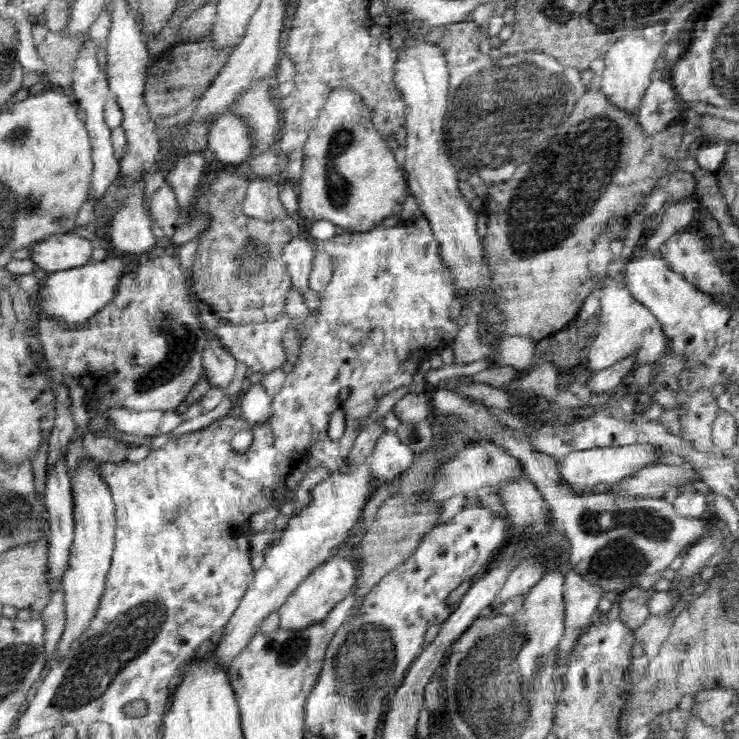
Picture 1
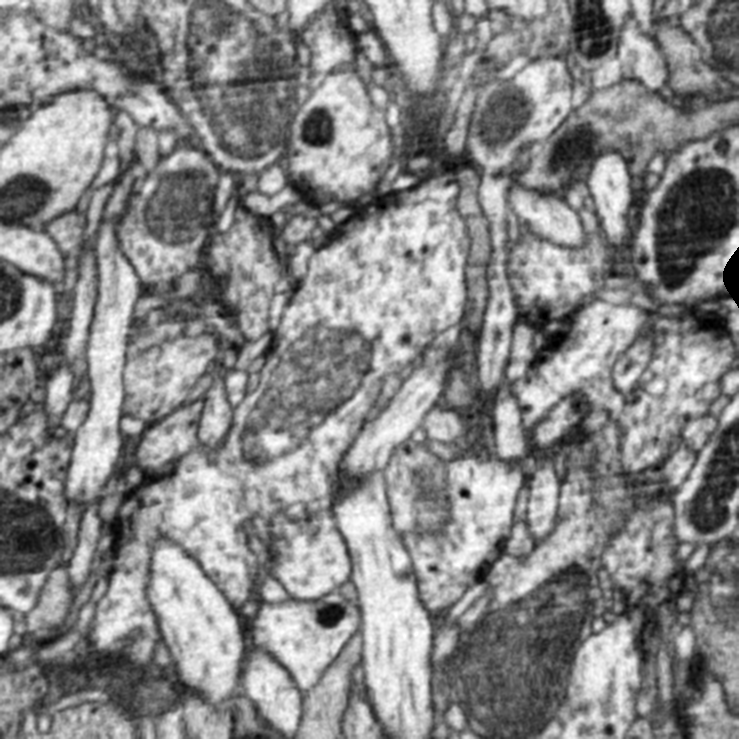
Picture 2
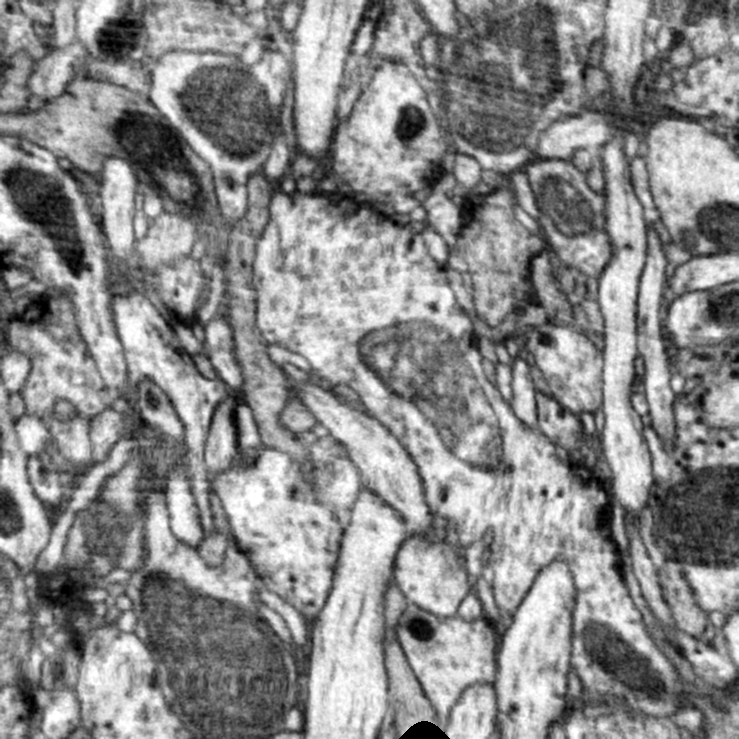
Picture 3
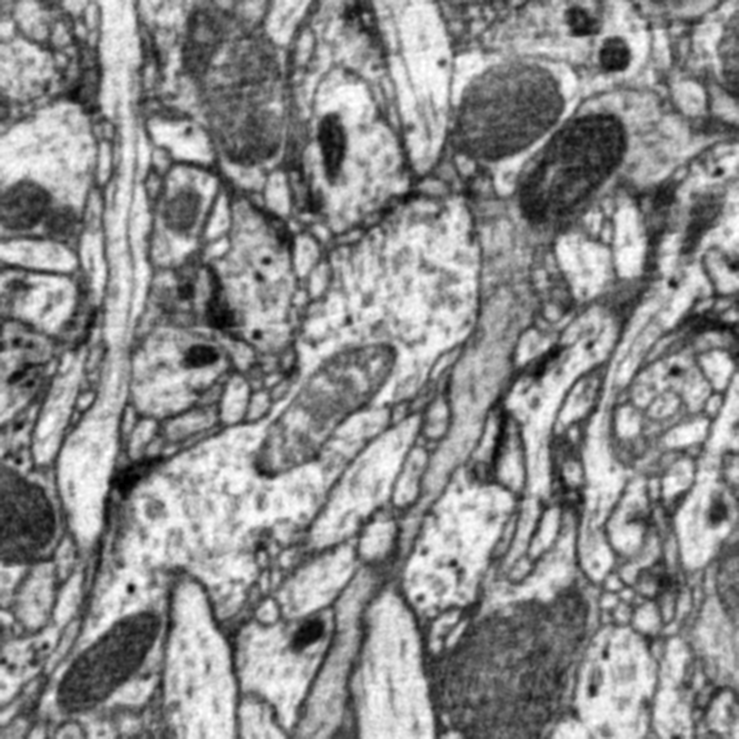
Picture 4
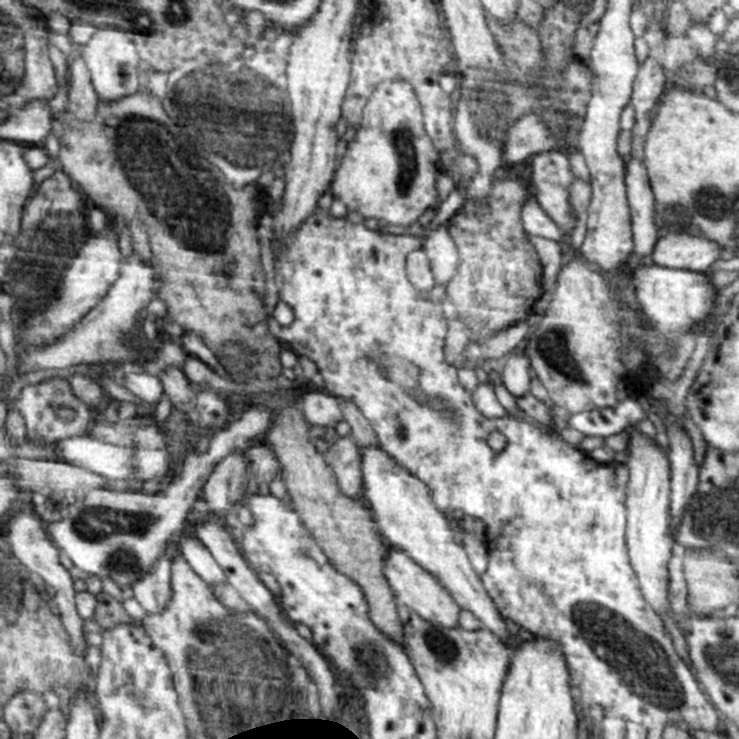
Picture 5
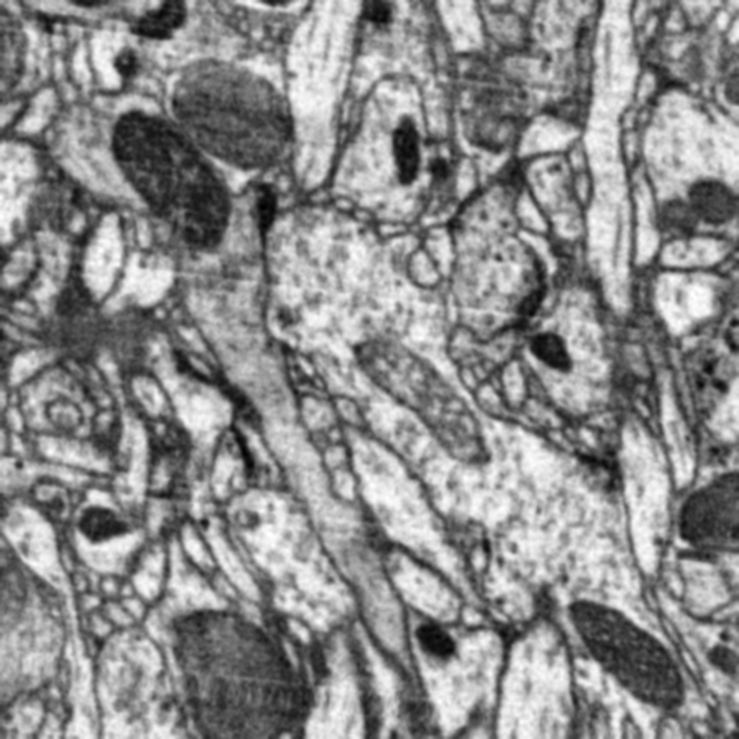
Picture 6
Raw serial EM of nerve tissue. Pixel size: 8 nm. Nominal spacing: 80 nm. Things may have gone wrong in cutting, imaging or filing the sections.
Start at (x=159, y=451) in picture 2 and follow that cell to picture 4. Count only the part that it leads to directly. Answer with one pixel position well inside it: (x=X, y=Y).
(x=184, y=424)

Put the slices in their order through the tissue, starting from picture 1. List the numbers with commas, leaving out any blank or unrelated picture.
1, 5, 6, 4, 3, 2

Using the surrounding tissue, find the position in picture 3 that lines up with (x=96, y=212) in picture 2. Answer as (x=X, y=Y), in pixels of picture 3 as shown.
(x=649, y=234)

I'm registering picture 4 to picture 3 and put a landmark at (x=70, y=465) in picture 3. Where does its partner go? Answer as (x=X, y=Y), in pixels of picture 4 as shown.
(x=653, y=456)

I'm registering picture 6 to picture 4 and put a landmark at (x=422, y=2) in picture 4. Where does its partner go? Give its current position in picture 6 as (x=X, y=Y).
(x=314, y=10)

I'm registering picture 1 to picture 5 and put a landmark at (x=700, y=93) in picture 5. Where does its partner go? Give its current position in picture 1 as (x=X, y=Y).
(x=38, y=93)

